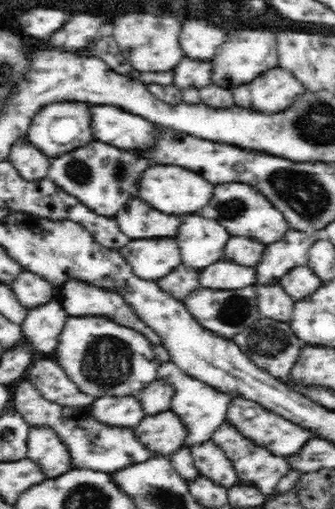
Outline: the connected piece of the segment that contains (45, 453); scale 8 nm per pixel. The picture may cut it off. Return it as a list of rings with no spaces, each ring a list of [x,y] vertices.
[[[33,426],[30,429],[27,458],[38,463],[49,479],[74,468],[67,446],[49,426]]]

